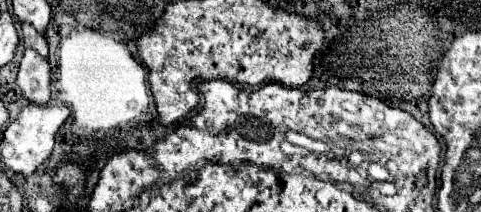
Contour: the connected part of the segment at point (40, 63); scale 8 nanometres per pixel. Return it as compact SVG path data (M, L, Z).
M26 50L20 68L16 86L20 88L22 96L38 106L46 106L50 100L50 64L48 60L40 58L34 50Z

